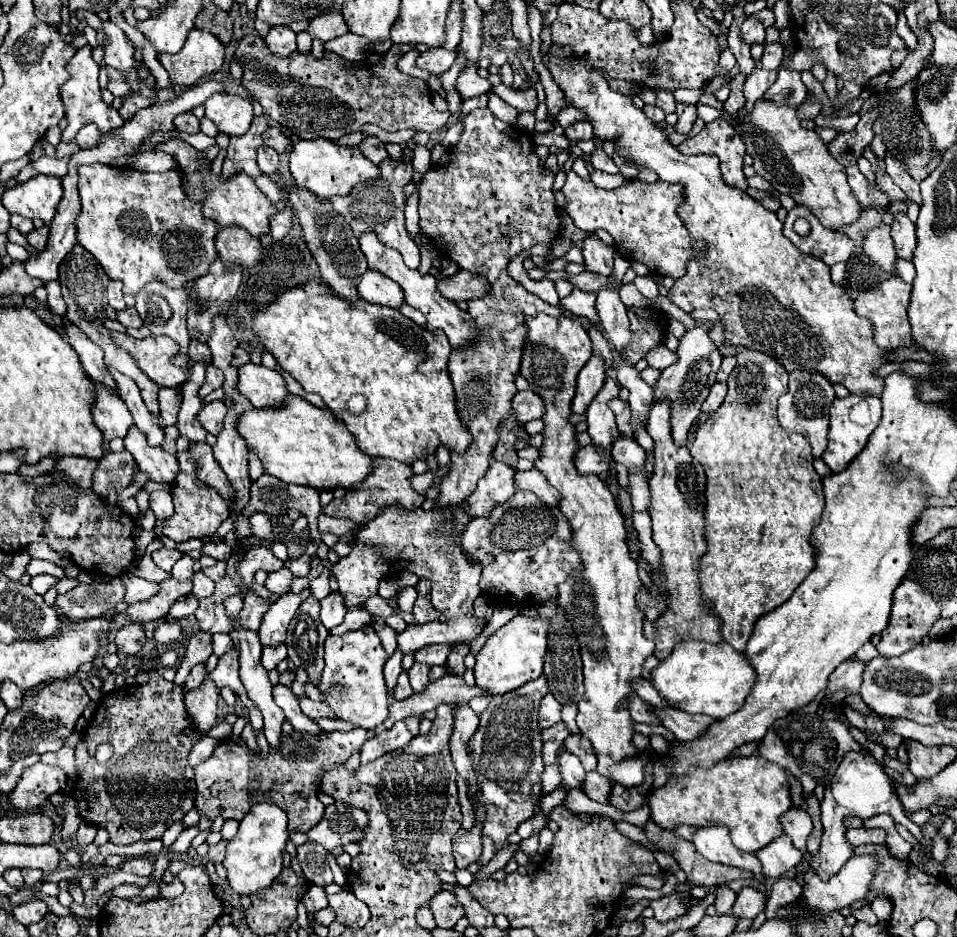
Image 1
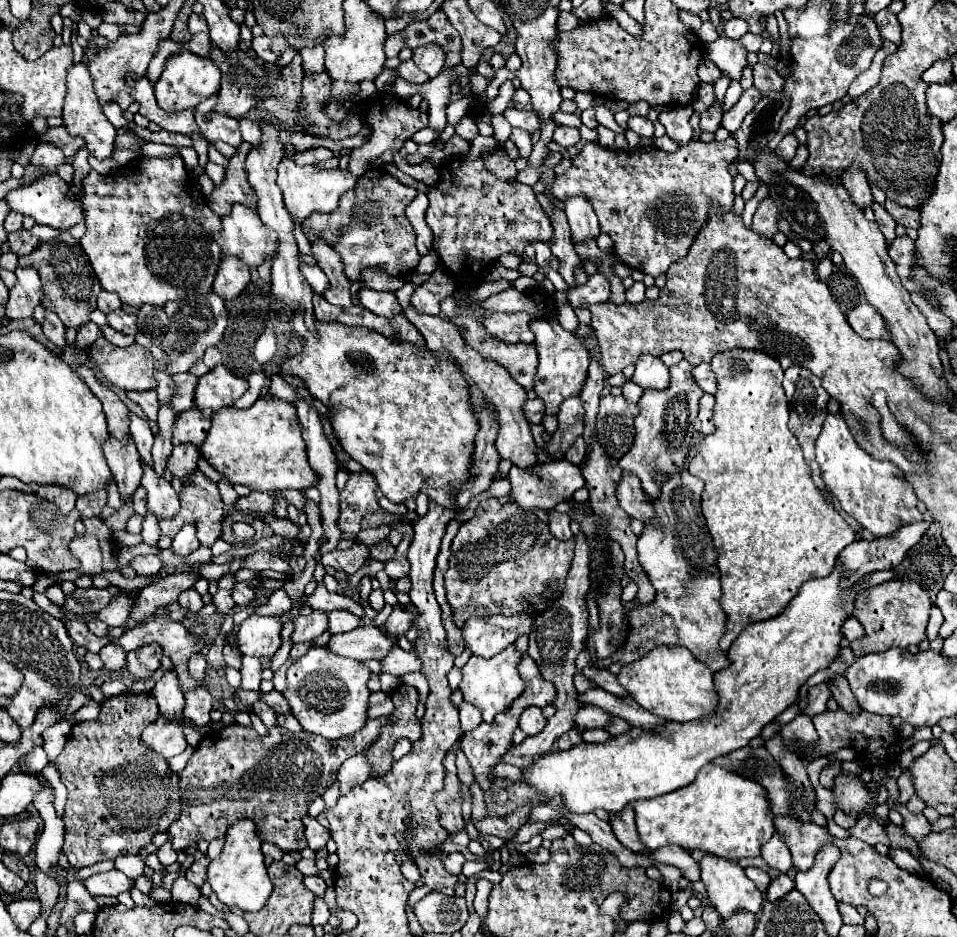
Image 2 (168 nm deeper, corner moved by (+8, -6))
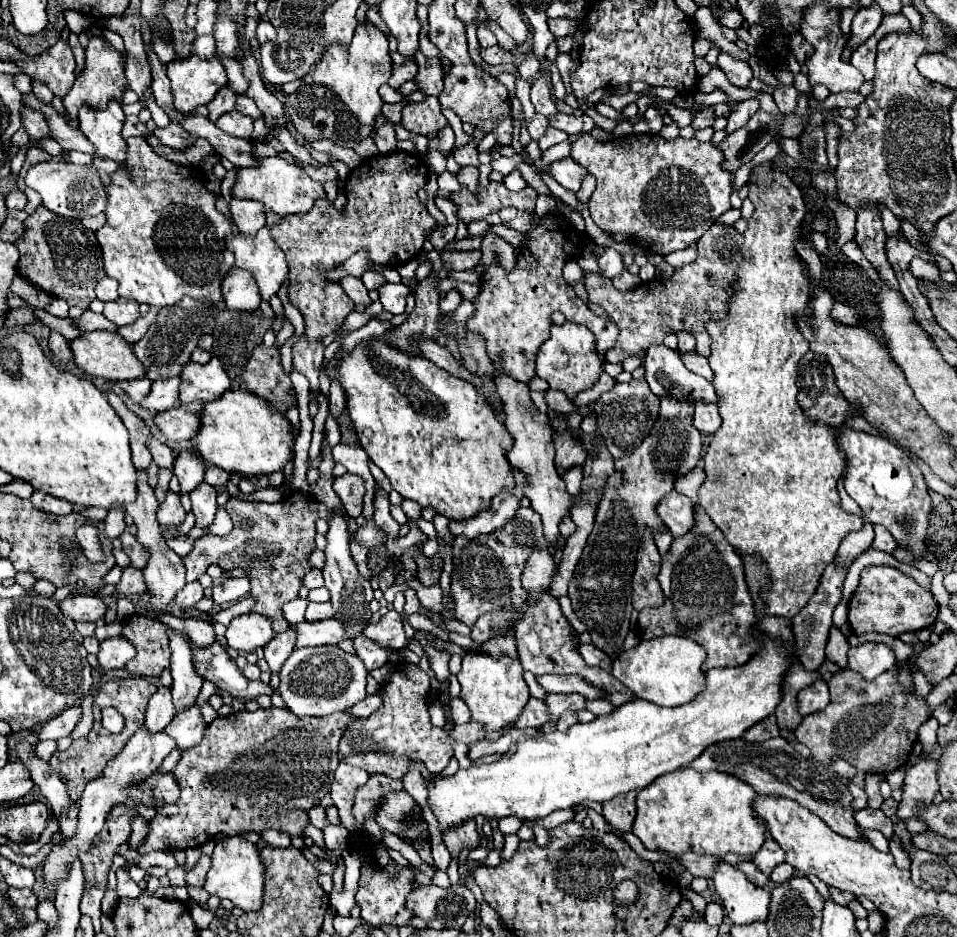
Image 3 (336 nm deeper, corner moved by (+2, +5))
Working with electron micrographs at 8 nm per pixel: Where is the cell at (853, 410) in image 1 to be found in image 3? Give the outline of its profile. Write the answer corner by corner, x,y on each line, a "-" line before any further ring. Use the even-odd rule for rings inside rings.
848,426
838,428
838,448
846,454
846,492
858,502
864,516
872,524
884,524
898,544
912,550
916,556
924,556
930,494
920,468
902,448
890,444
886,438
876,438

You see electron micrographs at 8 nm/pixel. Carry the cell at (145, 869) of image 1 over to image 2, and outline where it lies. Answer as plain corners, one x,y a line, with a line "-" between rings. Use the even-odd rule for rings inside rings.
112,869
108,873
96,873
84,881
84,887
92,897
102,895
120,895
122,891
128,891
134,885
132,879
128,879
122,871

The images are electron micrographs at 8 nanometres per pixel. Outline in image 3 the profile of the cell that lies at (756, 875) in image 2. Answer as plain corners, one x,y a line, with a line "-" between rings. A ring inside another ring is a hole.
744,860
744,862
738,862
738,868
742,868
746,872
746,876
756,884
756,886
768,886
770,884
770,878
752,862
752,860

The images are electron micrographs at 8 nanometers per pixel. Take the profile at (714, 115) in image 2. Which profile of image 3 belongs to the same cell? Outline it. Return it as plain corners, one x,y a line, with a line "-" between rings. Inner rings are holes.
712,106
706,108
706,110
702,110
702,112
698,112
698,114
694,116
694,122
692,122
692,126
694,126
696,130
708,128
708,126
712,126
712,124
714,124
714,108
712,108

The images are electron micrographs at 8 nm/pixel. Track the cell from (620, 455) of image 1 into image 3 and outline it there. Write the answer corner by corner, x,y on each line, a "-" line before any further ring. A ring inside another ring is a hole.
678,492
662,498
656,506
656,512
666,528
672,532
672,536
686,534
686,530
690,530
690,526
694,524
694,506
686,496
680,496

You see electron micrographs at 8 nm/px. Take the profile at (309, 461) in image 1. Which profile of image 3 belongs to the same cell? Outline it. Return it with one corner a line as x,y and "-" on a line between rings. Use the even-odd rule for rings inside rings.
228,390
218,400
206,404
202,410
202,428
194,438
196,450
208,464
214,464
226,472
238,472
242,476
270,476
284,470
284,466
294,460
294,442
296,434
286,414
278,412
278,408
268,400
248,394
248,390

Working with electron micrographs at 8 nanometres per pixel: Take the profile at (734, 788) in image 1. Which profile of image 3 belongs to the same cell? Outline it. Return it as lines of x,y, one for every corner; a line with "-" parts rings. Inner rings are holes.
684,768
674,774
656,778
648,788
638,792
638,798
636,798
638,814
636,814
632,832
642,840
642,844
648,850
660,850
660,852
666,850
674,858
678,858
680,854
688,850
696,854
712,854
712,856
724,856
726,852
754,856
768,836
766,822
752,808
756,796
758,796
756,790
744,780
740,780
738,776
716,772
716,770
698,772
694,768

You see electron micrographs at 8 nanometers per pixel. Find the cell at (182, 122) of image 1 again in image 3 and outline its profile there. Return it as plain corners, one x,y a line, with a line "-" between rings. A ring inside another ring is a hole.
170,122
166,128
156,128
154,136
158,136
166,146
172,146
172,148
188,148
192,144
190,136
182,130
182,126
174,122

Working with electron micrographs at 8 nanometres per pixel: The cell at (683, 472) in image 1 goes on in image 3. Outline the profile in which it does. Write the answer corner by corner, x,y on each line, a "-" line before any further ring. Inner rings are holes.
694,468
686,476
680,476
674,484
674,490
678,494
684,494
694,502
694,520
696,520
696,524
690,528
692,532
688,532
686,536
674,538
668,552
662,554
658,582
662,586
662,592
664,592
666,600
660,608
652,608
652,612
640,610
638,636
642,640
650,640
650,638
664,636
664,634
680,634
680,636
694,638
706,650
706,662
702,666
702,670
706,672
706,670
718,668
718,666
740,666
740,664
744,664
746,660
750,660
752,654
758,652
760,644
758,644
758,640
752,638
752,632
748,632
756,624
756,616
754,616
754,602
752,602
752,596
748,592
746,578
744,578
742,558
734,552
734,548
726,542
720,528
710,520
710,516
706,516
704,508
698,504
698,488
702,486
704,480
706,480
704,470

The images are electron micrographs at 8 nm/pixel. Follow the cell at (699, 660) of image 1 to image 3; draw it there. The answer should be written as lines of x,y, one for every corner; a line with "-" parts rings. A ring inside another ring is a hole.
658,636
640,642
636,648
622,652
614,660
612,676
618,678
636,698
654,702
658,706
682,706
692,702
704,688
706,676
702,672
704,650
686,636

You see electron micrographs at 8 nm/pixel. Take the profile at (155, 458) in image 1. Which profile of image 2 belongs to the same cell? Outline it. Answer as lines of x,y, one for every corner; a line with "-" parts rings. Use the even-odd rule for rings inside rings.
142,463
142,469
144,469
142,487
148,491
148,511
158,519
174,517
180,509
180,501
172,485
164,477
158,477
152,467
148,469
146,463

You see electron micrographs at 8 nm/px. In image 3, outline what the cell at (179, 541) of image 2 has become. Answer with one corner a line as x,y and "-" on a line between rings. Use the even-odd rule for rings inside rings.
204,482
190,492
192,512
196,516
196,528
208,528
212,524
216,514
216,496
218,492
212,486
206,486

